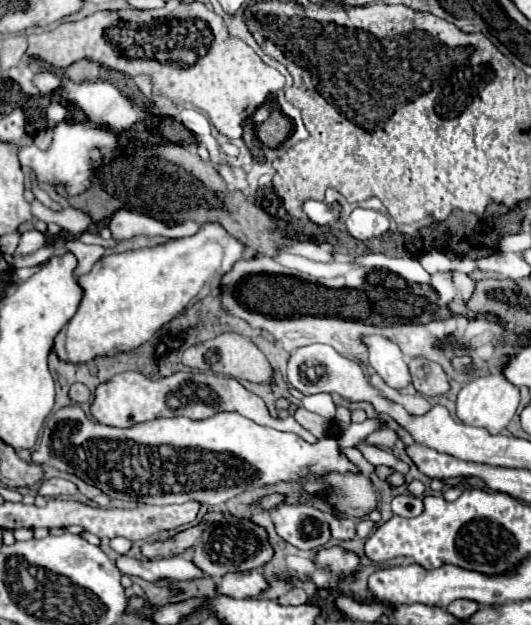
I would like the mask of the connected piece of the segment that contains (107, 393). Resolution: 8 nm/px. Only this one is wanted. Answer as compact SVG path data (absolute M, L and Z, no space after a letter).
M134 371L118 373L96 387L94 403L90 409L98 423L114 425L114 427L130 427L134 423L150 421L154 417L184 415L190 419L206 419L218 411L248 411L248 419L256 421L258 425L296 433L308 443L318 441L310 431L298 425L294 417L288 419L270 417L264 401L258 395L246 391L236 379L224 375L212 375L212 373L172 373L160 379L148 379L142 373L134 373Z

